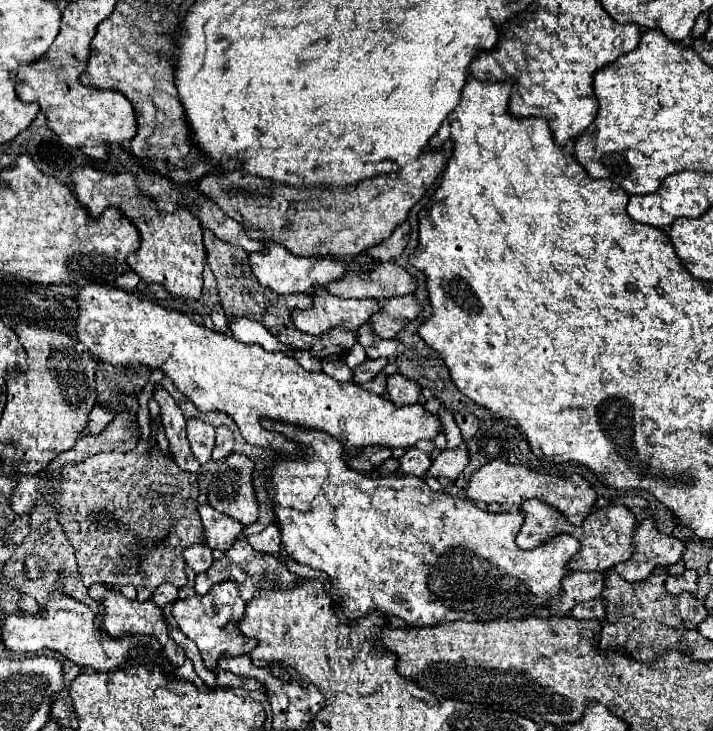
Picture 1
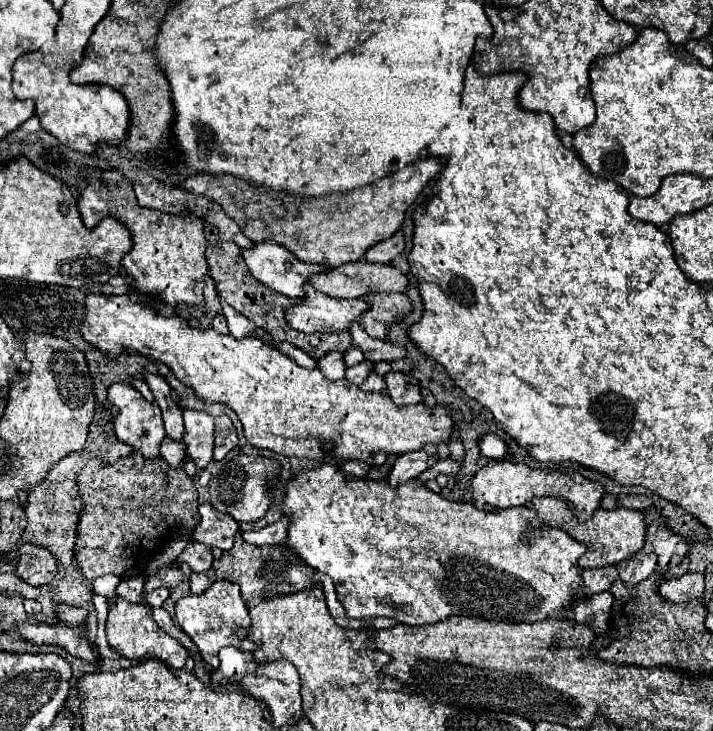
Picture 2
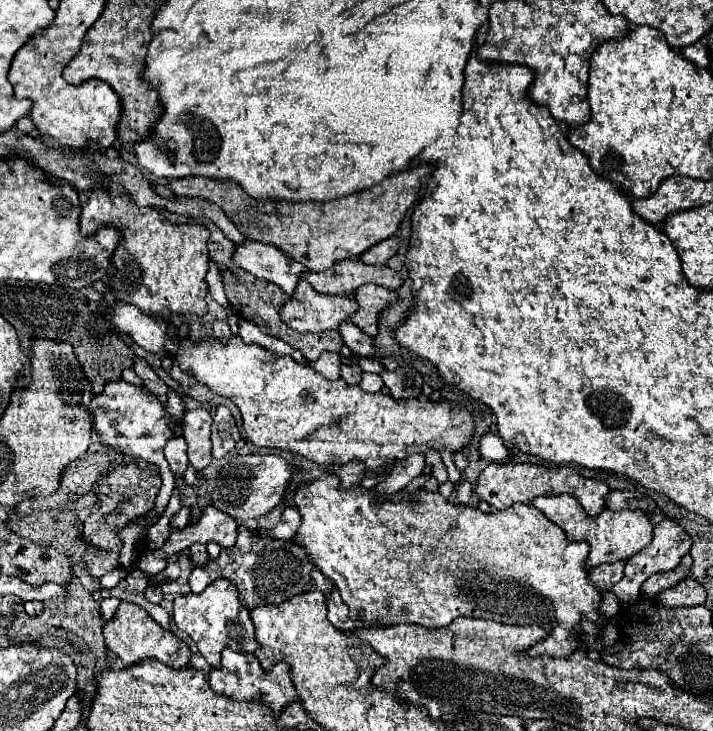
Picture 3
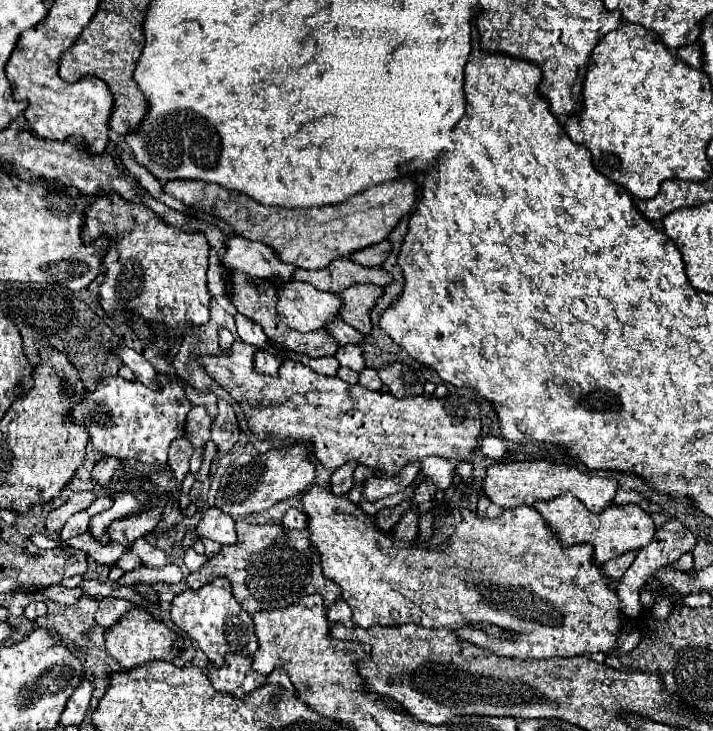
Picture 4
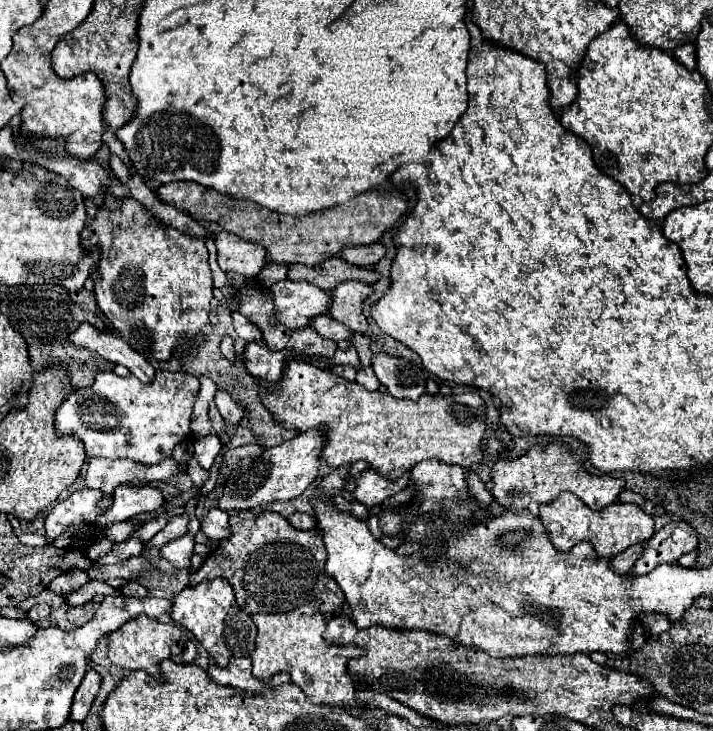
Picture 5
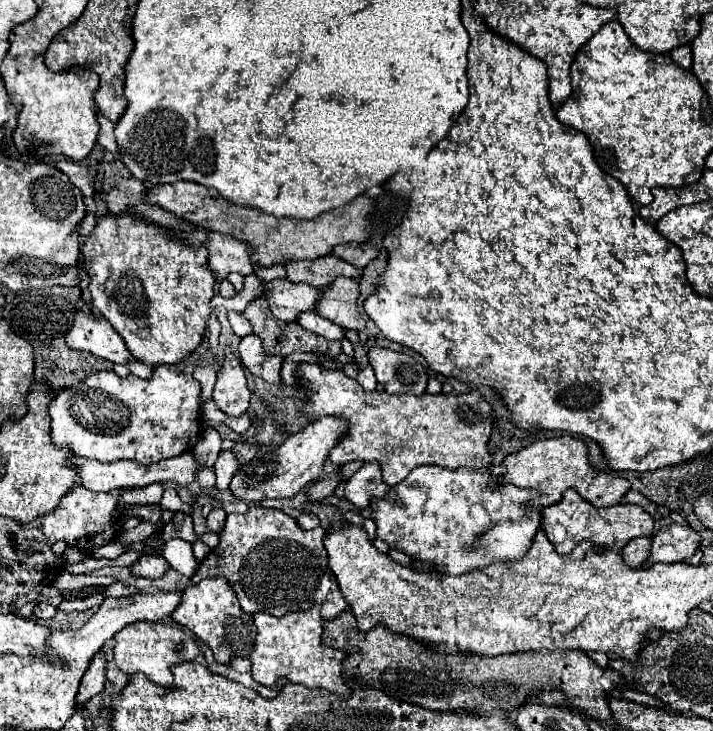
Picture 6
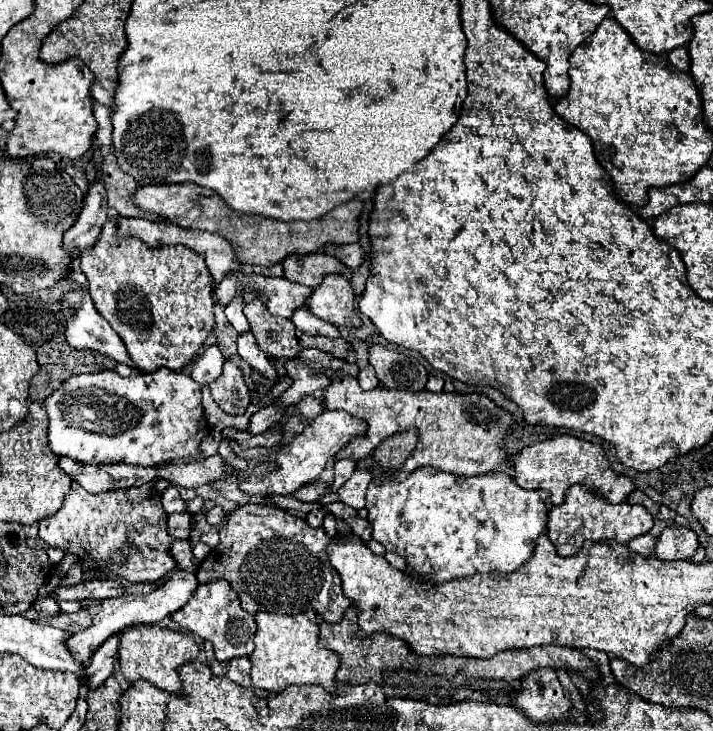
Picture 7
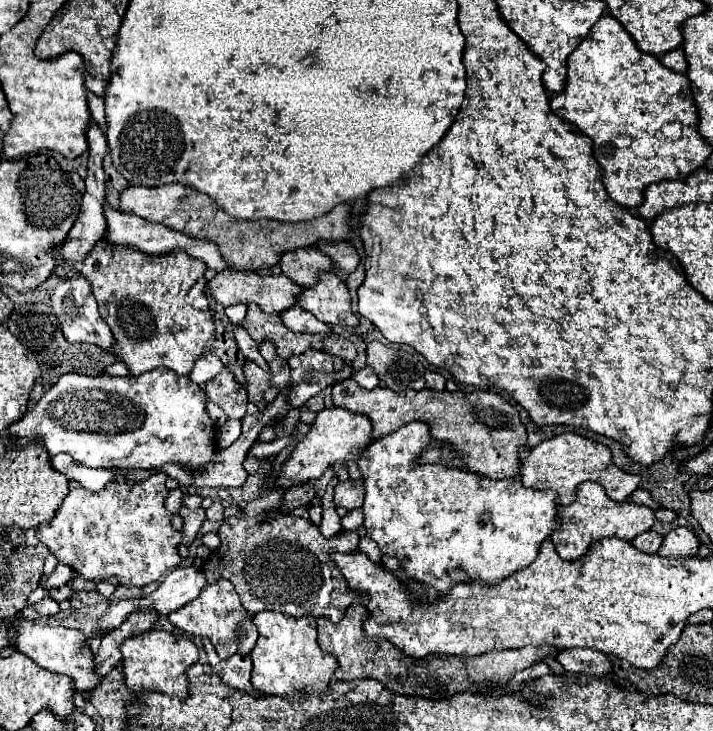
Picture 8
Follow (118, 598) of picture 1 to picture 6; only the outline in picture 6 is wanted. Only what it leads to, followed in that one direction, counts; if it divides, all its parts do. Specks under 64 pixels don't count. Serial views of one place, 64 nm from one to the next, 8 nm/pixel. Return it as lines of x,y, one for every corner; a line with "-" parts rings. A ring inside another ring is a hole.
134,622
130,626
124,626
116,636
114,636
116,644
114,644
114,662
116,666
126,672
126,674
136,674
142,672
146,674
152,682
158,682
160,686
170,686
172,684
172,672
170,672
170,664
174,662
190,662
194,660
200,650
198,644
194,642
194,638
176,628
176,626
168,626
162,622

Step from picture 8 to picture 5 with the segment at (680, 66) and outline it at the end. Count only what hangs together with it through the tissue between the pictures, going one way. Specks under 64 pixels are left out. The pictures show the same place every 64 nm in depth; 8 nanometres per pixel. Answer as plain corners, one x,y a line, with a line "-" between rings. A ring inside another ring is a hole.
694,44
678,46
678,48
674,50
674,56
676,56
688,70
696,70
696,46
694,46

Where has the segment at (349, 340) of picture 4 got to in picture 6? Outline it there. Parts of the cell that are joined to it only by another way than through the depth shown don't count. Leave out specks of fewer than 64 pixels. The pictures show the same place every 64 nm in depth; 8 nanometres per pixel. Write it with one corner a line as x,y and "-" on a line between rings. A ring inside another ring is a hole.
316,312
300,314
298,324
300,324
302,328
306,328
306,330
310,330
310,332
318,334
318,336
328,338
328,340
342,340
342,338
344,338
344,334
346,334
346,330
344,330
344,328
340,328
338,324
334,324
334,322
326,320
326,318
322,318
322,316
318,316

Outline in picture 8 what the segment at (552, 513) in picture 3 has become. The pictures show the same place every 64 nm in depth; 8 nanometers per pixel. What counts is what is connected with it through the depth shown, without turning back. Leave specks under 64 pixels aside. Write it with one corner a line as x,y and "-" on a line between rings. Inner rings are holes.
582,482
576,492
576,500
568,506
558,508
560,526
550,536
556,552
564,560
578,560
586,554
592,542
602,538
618,536
620,540
632,540
642,532
648,532
654,524
654,514
648,506
640,506
634,502
614,502
606,496
604,488
598,482

